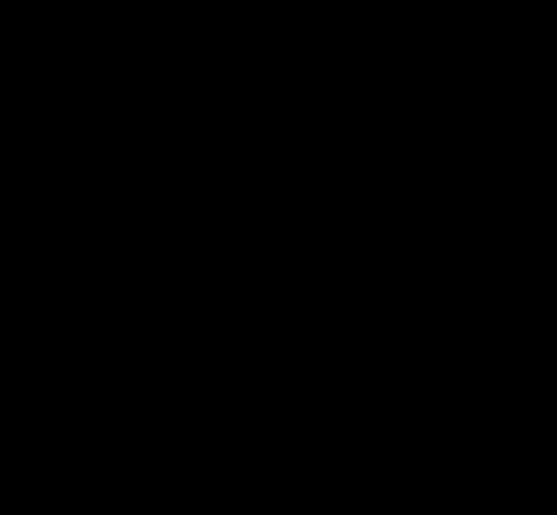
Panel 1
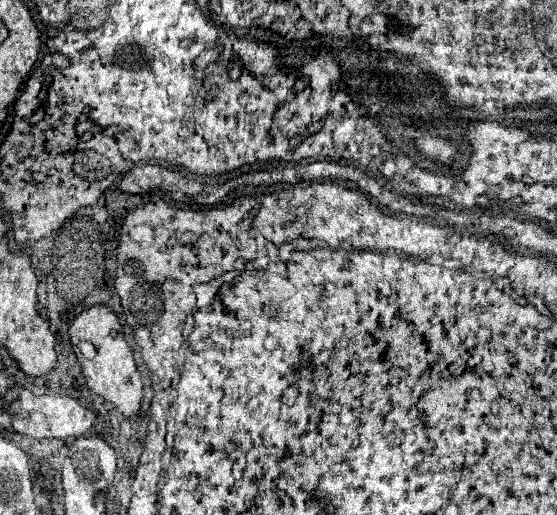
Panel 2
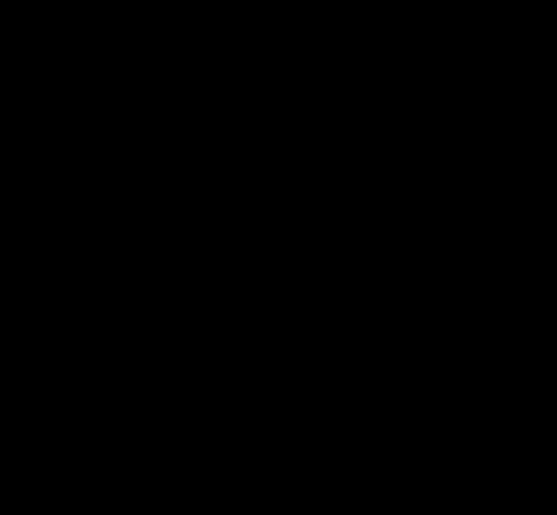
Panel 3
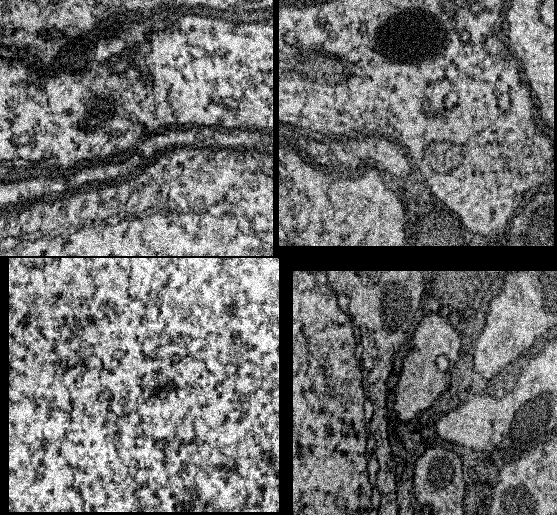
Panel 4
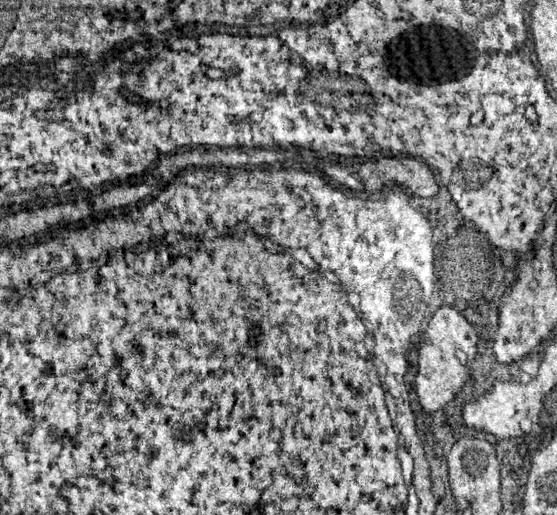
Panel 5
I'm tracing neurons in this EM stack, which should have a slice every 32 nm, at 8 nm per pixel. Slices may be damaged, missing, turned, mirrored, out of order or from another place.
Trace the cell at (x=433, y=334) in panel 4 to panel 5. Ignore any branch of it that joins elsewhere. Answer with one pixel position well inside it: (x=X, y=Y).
(x=442, y=374)

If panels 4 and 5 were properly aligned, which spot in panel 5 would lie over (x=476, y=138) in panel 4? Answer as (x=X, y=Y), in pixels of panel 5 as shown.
(x=504, y=154)

